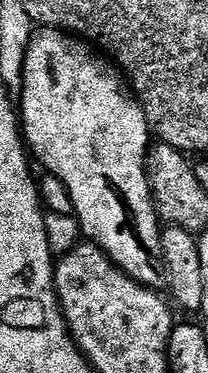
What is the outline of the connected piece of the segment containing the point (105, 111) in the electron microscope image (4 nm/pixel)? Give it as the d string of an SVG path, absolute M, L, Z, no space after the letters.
M49 27L37 30L31 37L29 51L25 57L25 82L20 94L20 121L24 130L24 139L37 159L47 168L46 171L61 179L68 187L74 204L74 216L82 227L82 232L93 244L98 245L106 252L118 268L125 271L129 277L136 279L142 285L158 287L164 281L164 260L162 257L162 229L158 206L154 204L154 190L150 188L150 175L148 172L148 158L152 147L152 130L143 111L142 105L133 94L122 71L111 60L102 56L89 42L82 40L75 34L65 30Z

